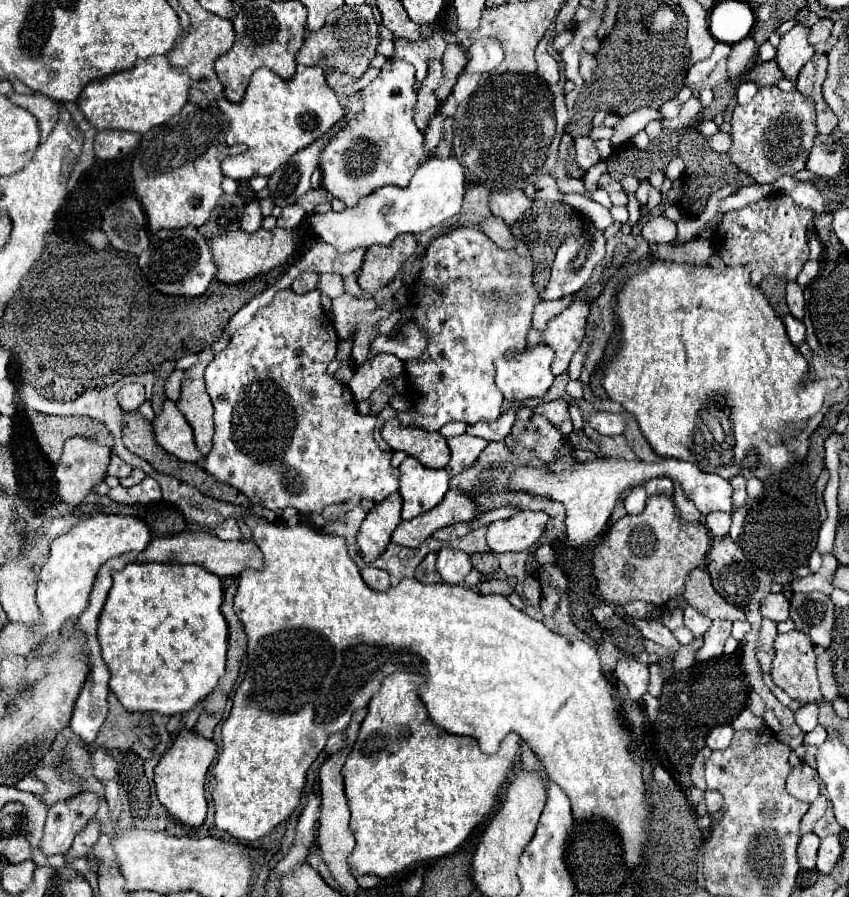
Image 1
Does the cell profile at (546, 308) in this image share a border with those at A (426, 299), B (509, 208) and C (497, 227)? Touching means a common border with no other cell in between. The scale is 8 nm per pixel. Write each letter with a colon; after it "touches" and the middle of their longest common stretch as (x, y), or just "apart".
A: touches (532, 312)
B: apart
C: apart

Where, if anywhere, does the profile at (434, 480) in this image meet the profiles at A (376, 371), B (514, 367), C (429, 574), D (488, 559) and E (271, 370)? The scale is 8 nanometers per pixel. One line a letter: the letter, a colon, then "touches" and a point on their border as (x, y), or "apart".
A: apart
B: apart
C: apart
D: apart
E: touches (398, 480)

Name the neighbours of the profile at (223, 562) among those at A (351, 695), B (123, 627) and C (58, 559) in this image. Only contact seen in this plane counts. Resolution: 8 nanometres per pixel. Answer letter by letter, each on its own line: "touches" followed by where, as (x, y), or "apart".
A: touches (253, 567)
B: touches (182, 563)
C: touches (146, 546)

